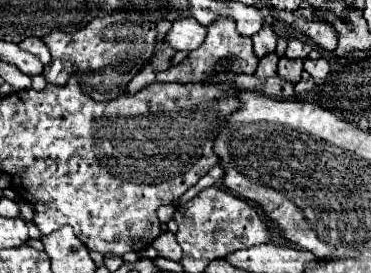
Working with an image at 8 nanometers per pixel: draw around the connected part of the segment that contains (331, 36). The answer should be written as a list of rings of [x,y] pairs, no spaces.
[[[297,19],[291,27],[303,31],[311,41],[315,41],[317,45],[321,45],[321,47],[327,49],[327,51],[335,51],[335,47],[337,47],[337,31],[335,31],[333,25],[329,25],[329,23]]]

